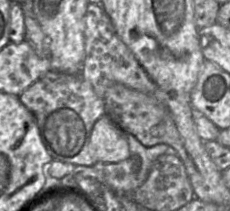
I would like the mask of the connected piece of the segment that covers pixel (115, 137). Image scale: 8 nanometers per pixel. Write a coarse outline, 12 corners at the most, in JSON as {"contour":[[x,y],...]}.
{"contour":[[106,114],[90,144],[100,163],[129,156],[126,133]]}

